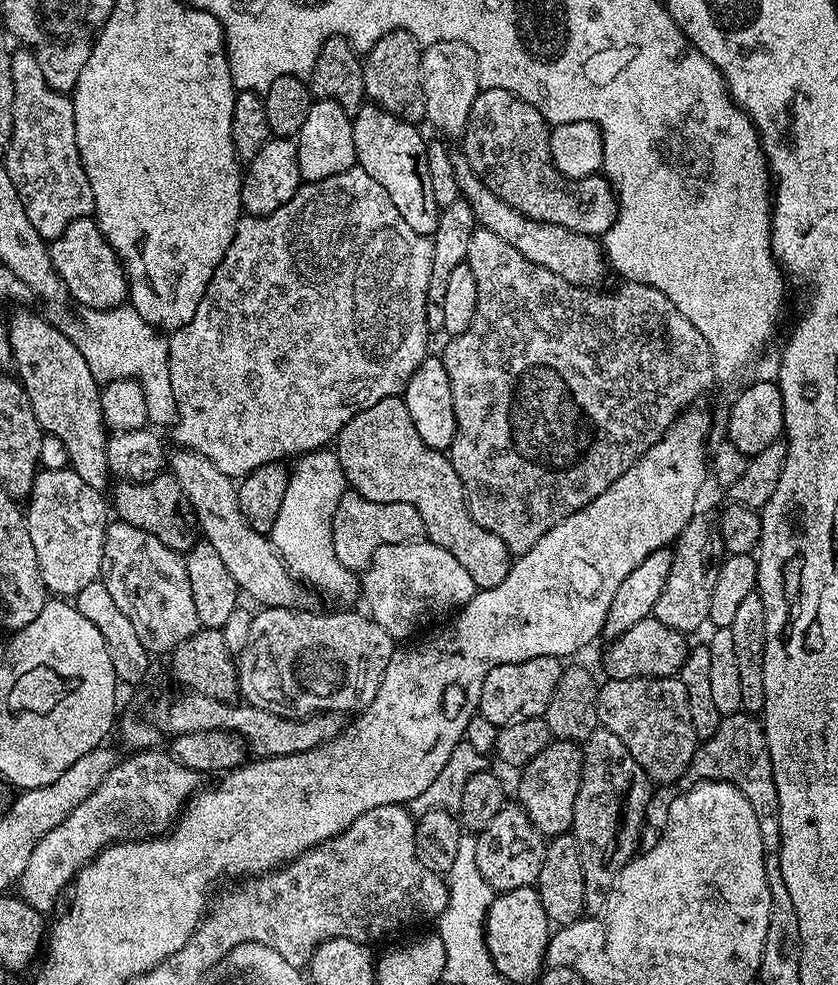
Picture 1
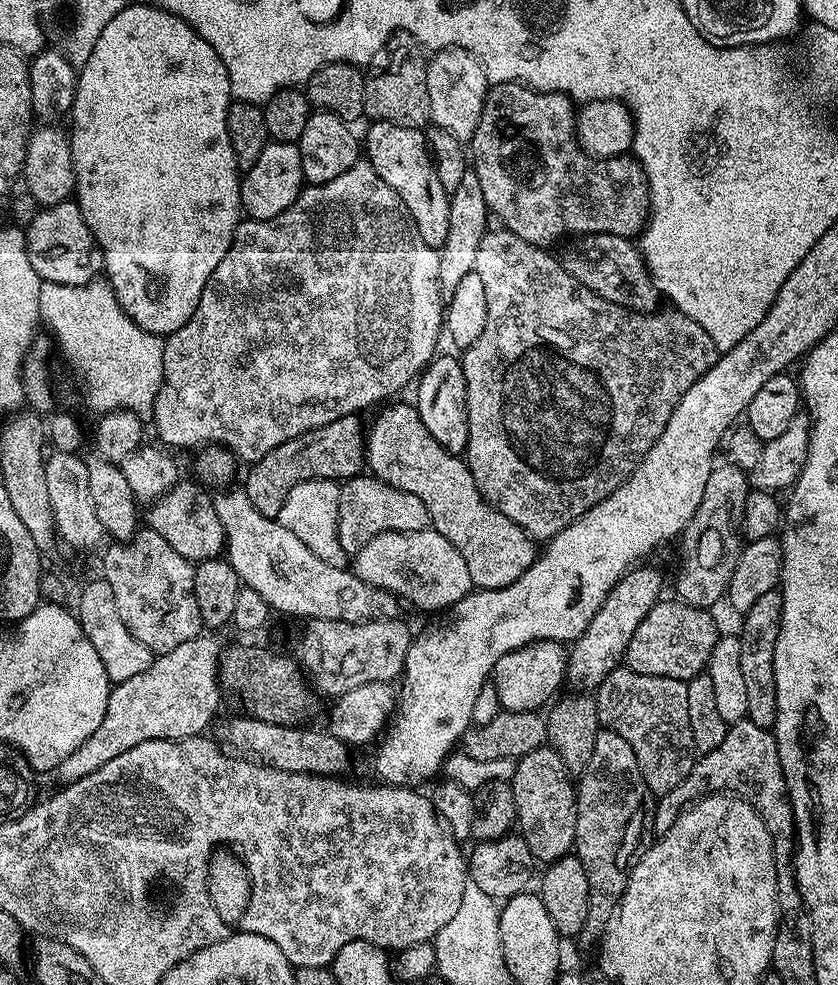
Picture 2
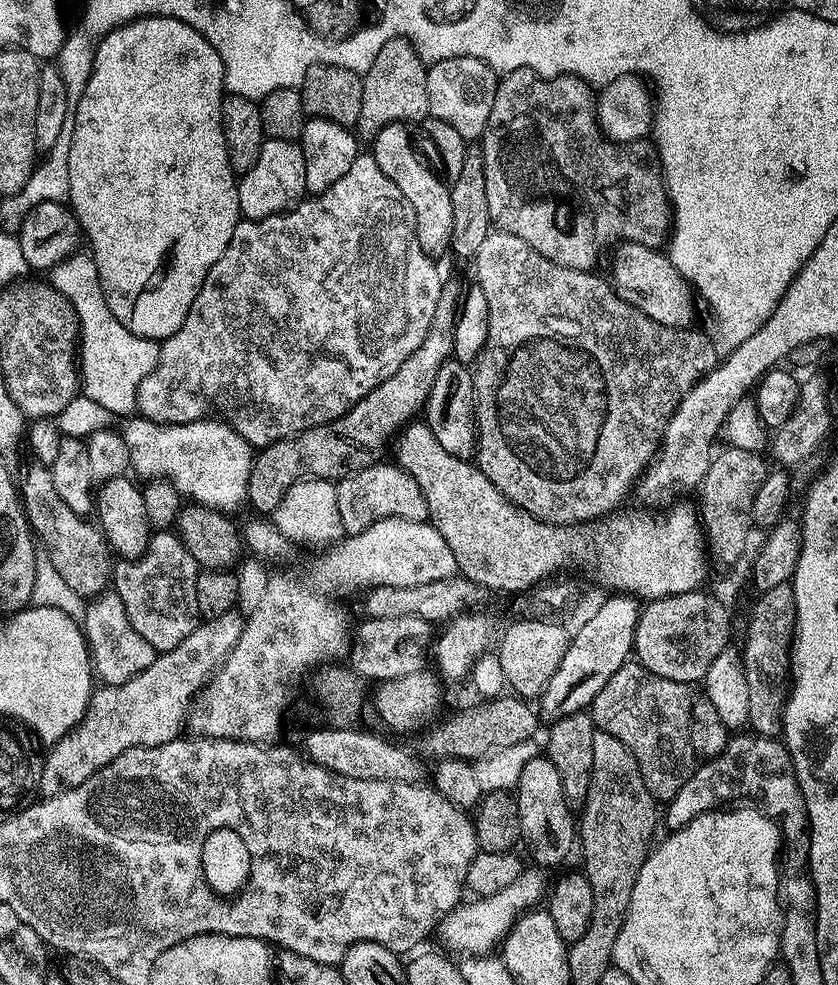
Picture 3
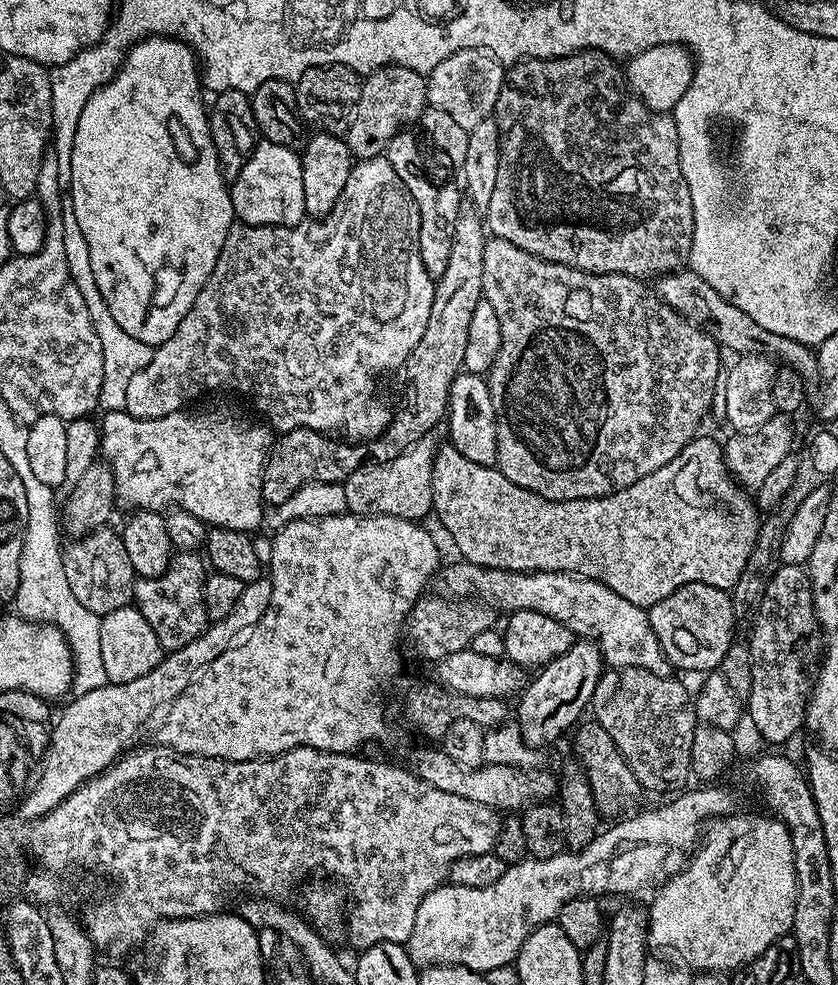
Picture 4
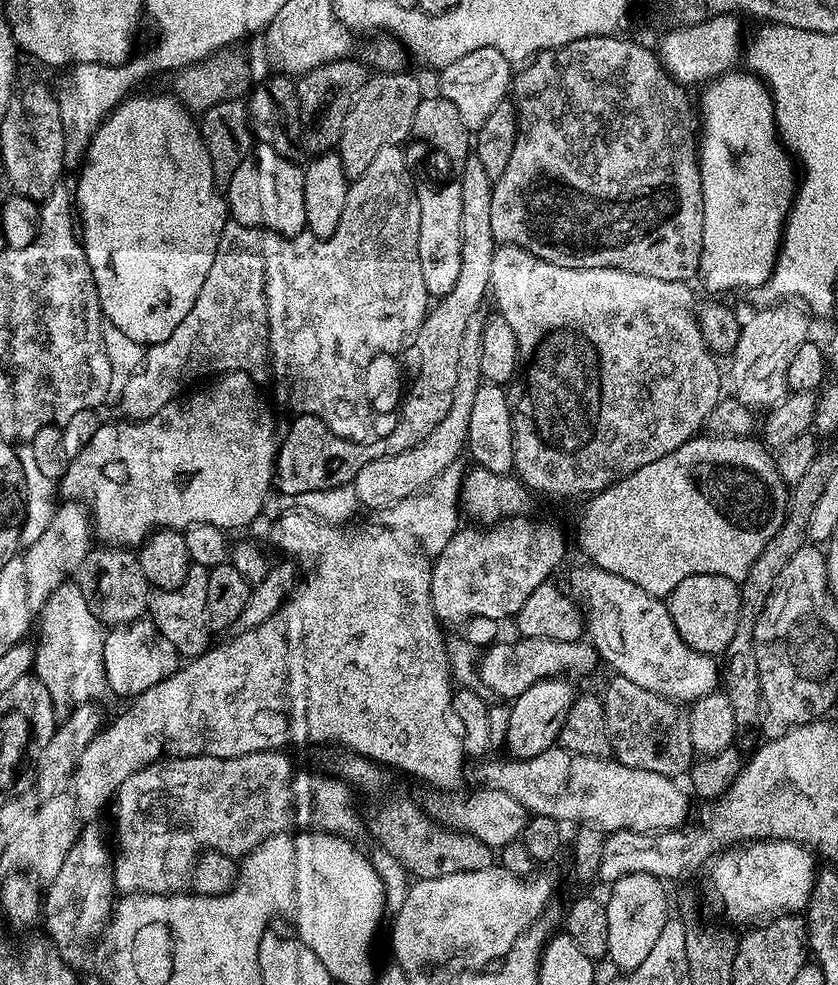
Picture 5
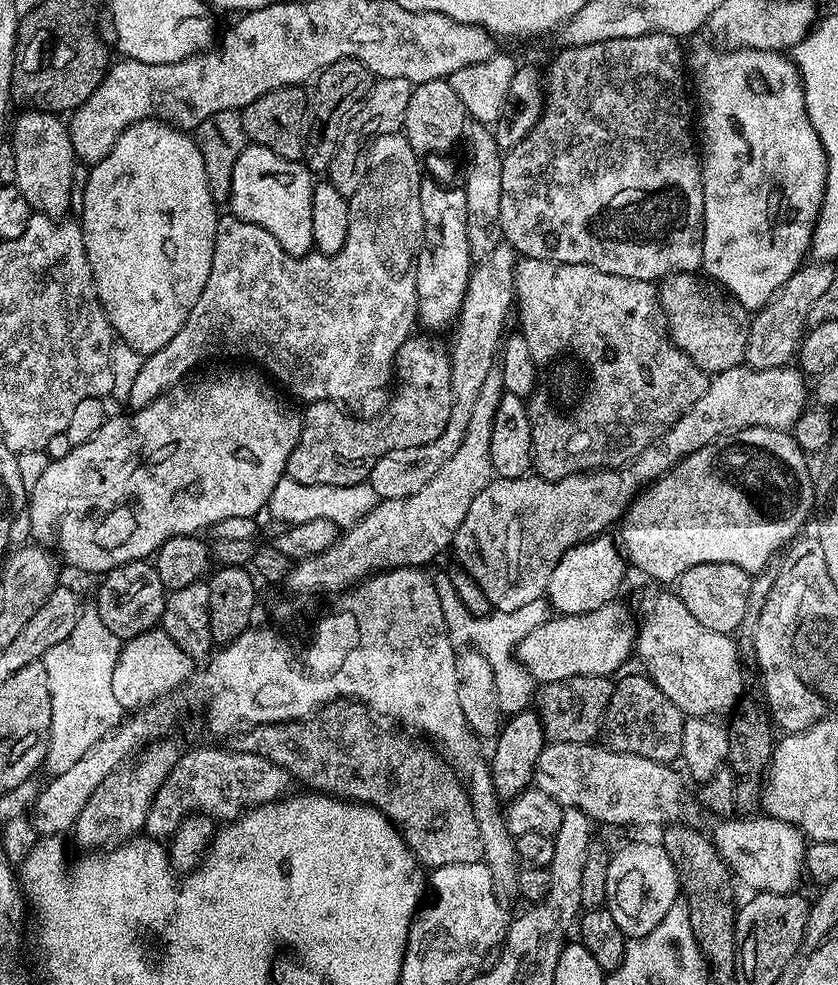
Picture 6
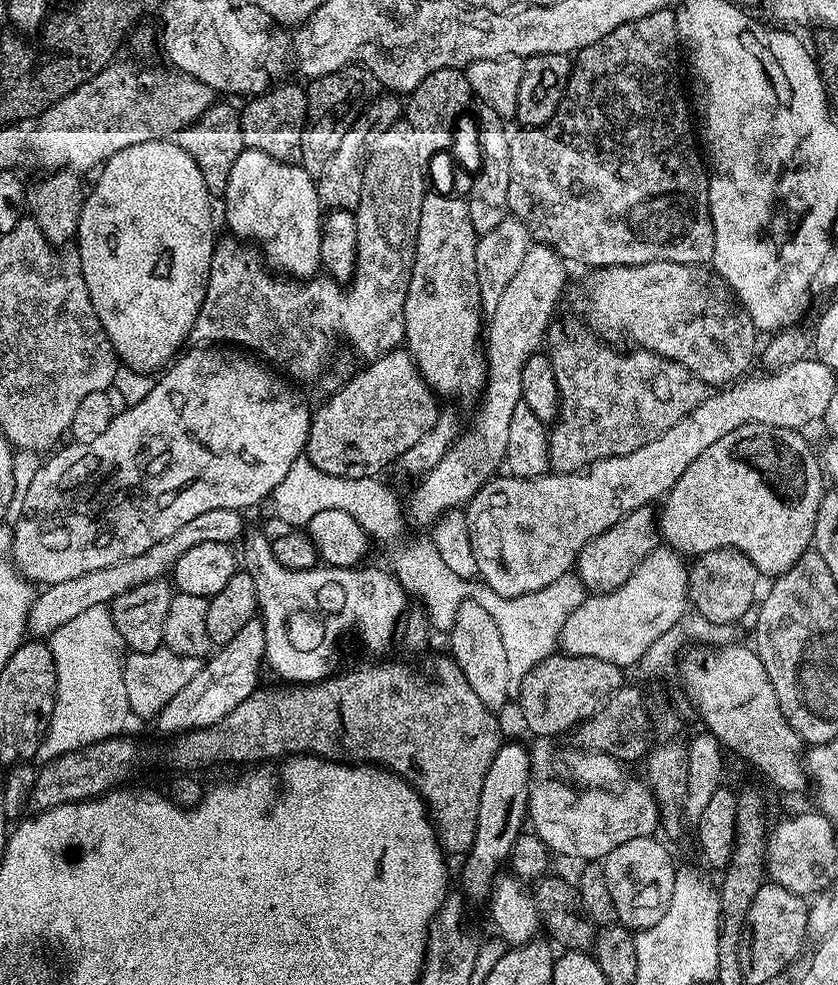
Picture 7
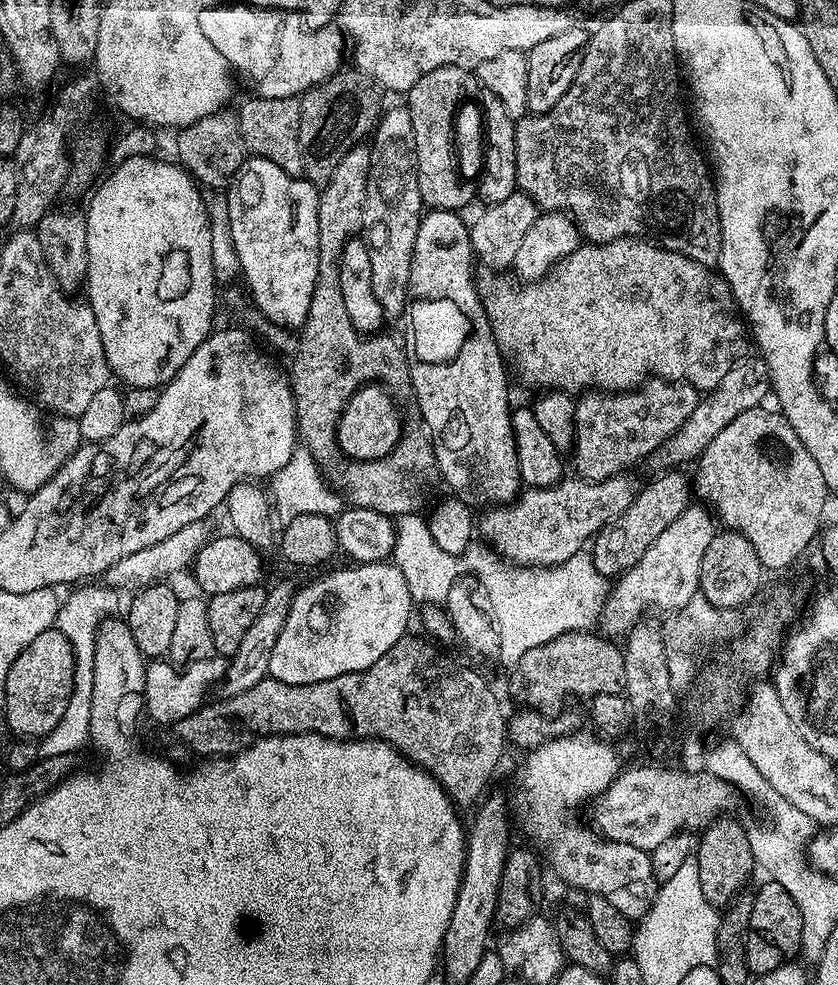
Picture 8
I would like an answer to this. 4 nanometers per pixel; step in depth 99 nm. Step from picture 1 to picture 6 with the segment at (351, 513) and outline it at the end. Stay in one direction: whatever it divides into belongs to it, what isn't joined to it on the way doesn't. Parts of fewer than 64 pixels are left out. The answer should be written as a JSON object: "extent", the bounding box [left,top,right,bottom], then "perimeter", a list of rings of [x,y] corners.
{"extent":[367,242,518,500],"perimeter":[[[501,242],[485,260],[479,261],[473,267],[470,278],[468,279],[468,289],[462,300],[458,323],[455,325],[452,338],[450,340],[450,390],[452,391],[452,409],[450,410],[450,422],[446,422],[446,430],[434,438],[434,442],[426,442],[426,446],[417,448],[403,448],[402,450],[390,450],[370,470],[367,483],[374,490],[374,494],[380,500],[393,500],[402,498],[403,500],[410,494],[418,494],[450,458],[454,458],[454,450],[462,446],[462,438],[466,438],[466,426],[470,422],[470,413],[474,411],[474,401],[477,400],[479,392],[482,391],[482,382],[486,382],[486,377],[494,371],[498,364],[498,353],[502,348],[502,339],[505,337],[504,323],[508,320],[508,312],[514,308],[514,287],[516,285],[516,261],[518,253],[509,248],[507,243]]]}

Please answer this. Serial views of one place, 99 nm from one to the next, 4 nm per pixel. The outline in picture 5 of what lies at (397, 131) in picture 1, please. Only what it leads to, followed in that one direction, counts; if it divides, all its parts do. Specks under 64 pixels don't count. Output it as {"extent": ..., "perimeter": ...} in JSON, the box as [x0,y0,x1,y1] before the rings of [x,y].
{"extent":[404,139,462,298],"perimeter":[[[417,139],[404,148],[406,166],[412,170],[412,181],[416,183],[418,194],[418,262],[422,262],[422,279],[426,281],[429,297],[439,298],[454,290],[454,282],[458,282],[458,273],[462,271],[462,190],[456,182],[435,184],[424,173],[424,155],[429,152],[428,145]]]}

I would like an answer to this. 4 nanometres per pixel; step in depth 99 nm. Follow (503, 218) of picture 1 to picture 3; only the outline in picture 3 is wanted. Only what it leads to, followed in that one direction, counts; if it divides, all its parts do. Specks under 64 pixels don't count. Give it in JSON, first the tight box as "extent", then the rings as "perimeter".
{"extent":[612,243,696,328],"perimeter":[[[640,243],[619,245],[614,256],[614,268],[612,270],[613,287],[616,293],[626,302],[630,302],[636,309],[642,310],[648,317],[671,328],[689,328],[695,325],[696,297],[694,288],[685,278],[667,253],[659,249],[642,246]]]}

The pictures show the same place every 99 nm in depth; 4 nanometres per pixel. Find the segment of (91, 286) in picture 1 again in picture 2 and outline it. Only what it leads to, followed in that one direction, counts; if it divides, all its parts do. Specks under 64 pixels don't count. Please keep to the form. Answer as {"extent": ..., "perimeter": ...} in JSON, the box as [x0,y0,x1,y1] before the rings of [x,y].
{"extent":[23,198,104,286],"perimeter":[[[69,198],[41,207],[23,229],[26,242],[26,254],[30,258],[30,266],[39,274],[41,281],[50,284],[66,284],[82,286],[97,279],[104,270],[104,252],[96,247],[96,239],[92,237],[90,226],[86,226],[86,218],[82,218],[82,210],[76,205],[75,199]]]}

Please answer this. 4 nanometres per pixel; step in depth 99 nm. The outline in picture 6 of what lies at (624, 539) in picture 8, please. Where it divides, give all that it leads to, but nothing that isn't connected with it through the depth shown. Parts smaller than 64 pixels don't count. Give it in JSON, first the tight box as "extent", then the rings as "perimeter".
{"extent":[546,535,626,616],"perimeter":[[[611,535],[593,536],[591,540],[583,540],[574,545],[554,566],[554,574],[550,574],[546,600],[561,616],[581,616],[599,608],[607,608],[613,602],[620,583],[624,580],[626,561],[617,541]]]}

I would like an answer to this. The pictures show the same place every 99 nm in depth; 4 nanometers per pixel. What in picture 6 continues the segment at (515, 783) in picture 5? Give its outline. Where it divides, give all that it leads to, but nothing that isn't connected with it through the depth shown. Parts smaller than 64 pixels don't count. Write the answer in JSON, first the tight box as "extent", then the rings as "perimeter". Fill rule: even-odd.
{"extent":[535,743,806,892],"perimeter":[[[545,743],[542,754],[536,763],[535,787],[550,794],[550,798],[556,801],[561,809],[577,807],[578,810],[586,813],[593,822],[601,820],[604,824],[637,824],[640,828],[652,828],[655,824],[671,826],[683,817],[680,815],[684,812],[685,777],[679,771],[676,773],[672,764],[663,764],[657,760],[625,752],[613,752],[607,746],[596,747],[595,743]],[[769,816],[720,818],[715,821],[710,839],[716,853],[728,864],[728,871],[737,881],[757,892],[796,892],[800,876],[805,875],[806,837],[801,829]]]}

